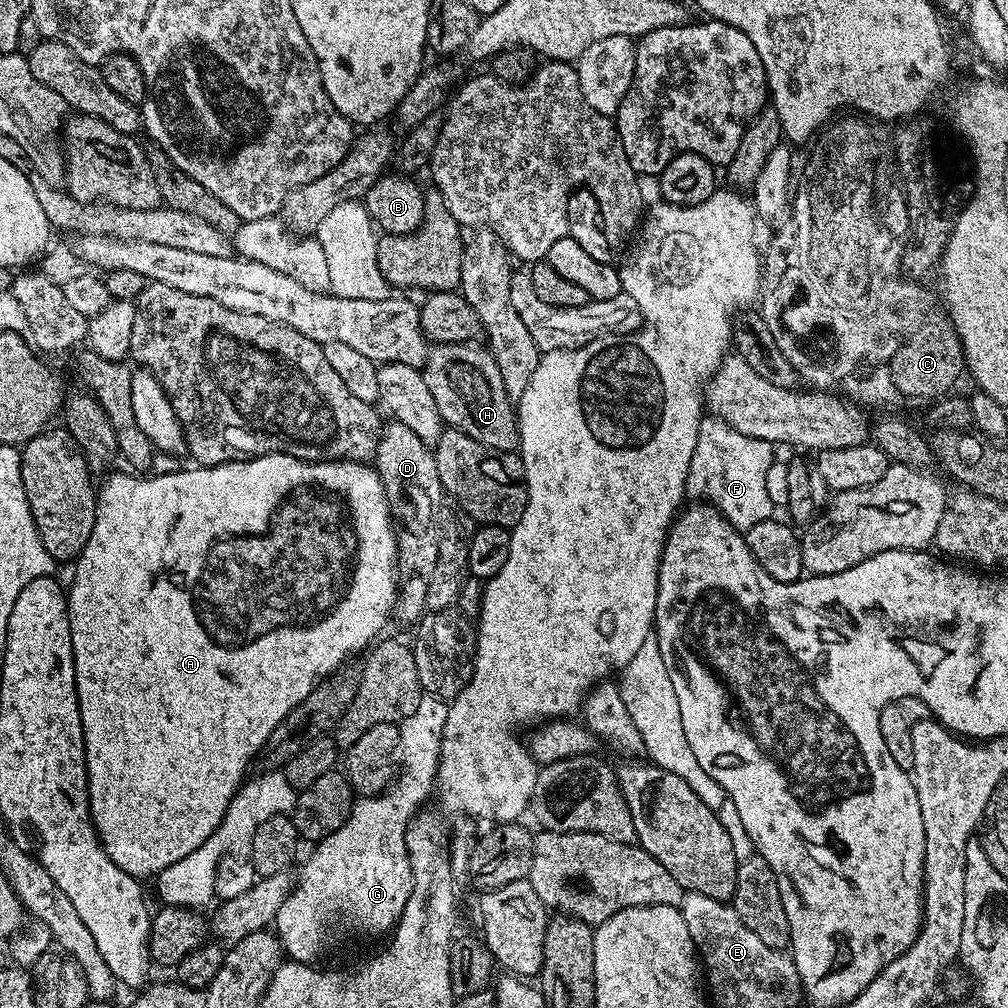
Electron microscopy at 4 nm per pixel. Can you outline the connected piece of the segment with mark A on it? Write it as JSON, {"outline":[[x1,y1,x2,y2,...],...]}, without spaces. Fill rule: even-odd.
{"outline":[[271,452,268,456,254,456,251,458,237,458,231,464,220,464,217,468,205,468,192,466,192,469,181,470,176,473,164,475,149,475,145,478,140,474,129,474,127,471,116,472,103,477,104,485,99,485,96,493,96,517,94,518,94,530,90,530,90,538,82,550,82,554,74,561,76,573,72,576,72,588,67,589,68,617,70,618,70,638,72,639,72,653,74,654,74,674,76,675,76,693,78,694,78,706,82,718,82,734,84,735,84,753,86,754,86,766,88,767,88,801,90,802,90,814,96,827,98,838,110,854,114,866,118,866,126,874,137,878,155,878,159,872,166,870,166,866,174,866,181,858,186,858,193,850,198,850,214,830,222,822,230,802,240,790,241,784,246,779,248,764,255,761,260,755,260,748,270,738,274,726,290,714,299,704,305,700,316,687,321,678,327,678,345,663,344,660,351,652,363,653,381,635,380,631,388,624,388,619,393,619,393,608,397,594,397,529,394,527,393,512,388,505,387,495,384,493,383,482,375,467,359,460,299,460,286,454]]}

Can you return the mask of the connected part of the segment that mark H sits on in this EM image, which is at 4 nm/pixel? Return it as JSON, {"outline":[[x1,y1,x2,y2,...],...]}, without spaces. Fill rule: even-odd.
{"outline":[[438,344,429,347,428,359,422,369,426,386,434,398,434,406,438,406,440,419,447,427,457,428,470,438,482,442,482,446,490,446,494,450,516,452,520,446,520,426,516,418,514,402,506,394,506,386,502,386,502,374,498,374,498,362,494,362,487,347,470,344]]}

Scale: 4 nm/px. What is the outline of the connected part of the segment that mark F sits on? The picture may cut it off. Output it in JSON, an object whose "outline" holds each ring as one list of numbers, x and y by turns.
{"outline":[[705,415,698,426,698,446,690,462,686,492,716,508,740,533,763,520,771,520,774,507,766,490,766,474,774,461,773,445,734,430,725,420]]}

